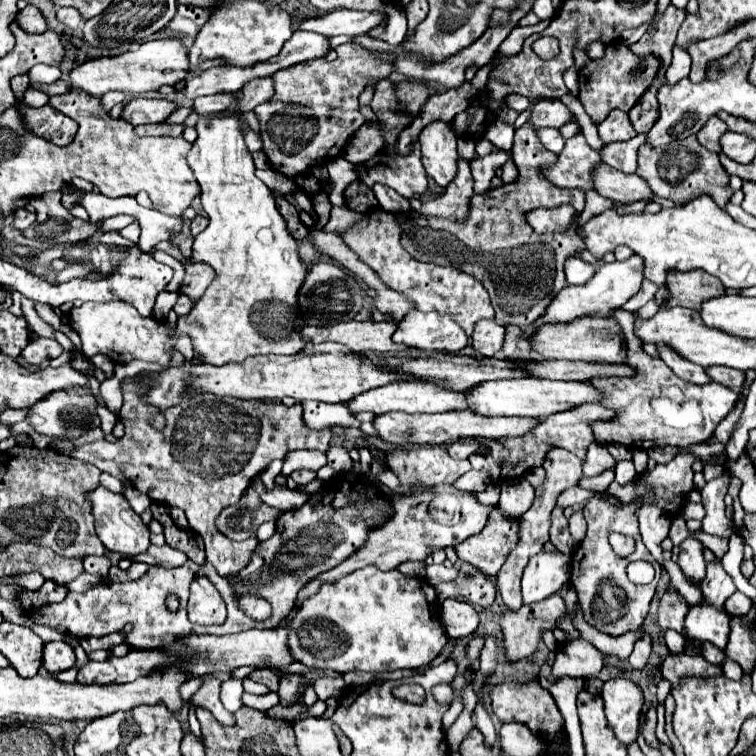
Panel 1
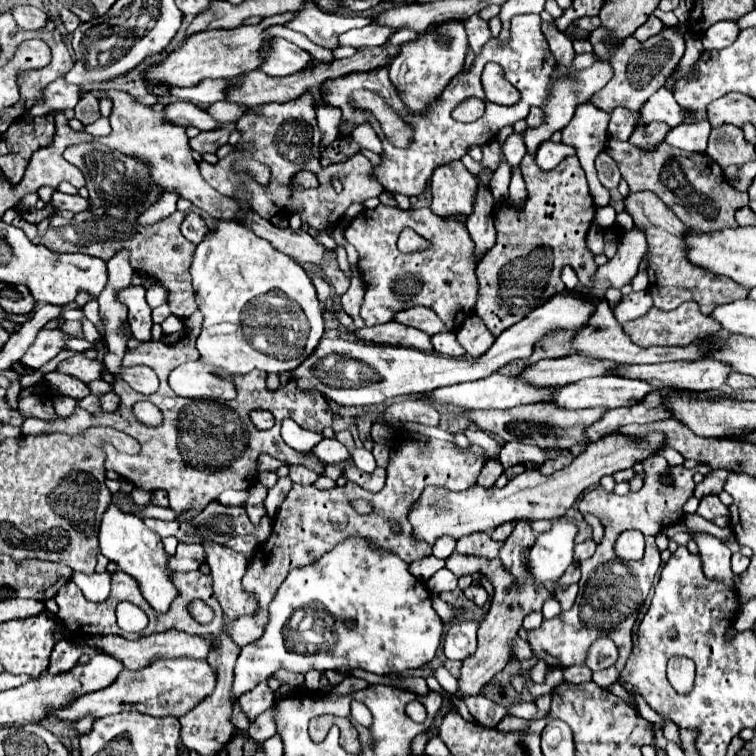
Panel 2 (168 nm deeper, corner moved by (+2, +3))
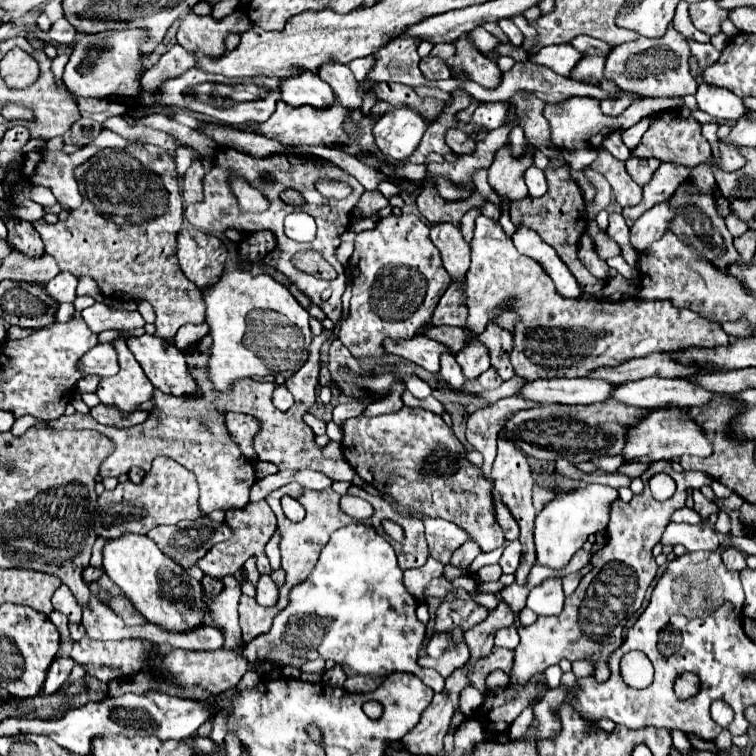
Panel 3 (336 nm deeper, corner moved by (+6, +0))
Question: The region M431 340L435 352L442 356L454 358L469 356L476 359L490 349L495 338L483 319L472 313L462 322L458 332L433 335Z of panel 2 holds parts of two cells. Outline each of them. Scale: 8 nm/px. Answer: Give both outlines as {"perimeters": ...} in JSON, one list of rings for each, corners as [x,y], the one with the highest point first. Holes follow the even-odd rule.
{"perimeters":[[[[472,313],[462,322],[455,336],[471,359],[482,357],[495,341],[494,334],[490,333],[483,319],[476,313]]],[[[455,332],[433,335],[431,340],[435,352],[441,354],[442,356],[454,358],[467,356],[466,350],[458,344]]]]}

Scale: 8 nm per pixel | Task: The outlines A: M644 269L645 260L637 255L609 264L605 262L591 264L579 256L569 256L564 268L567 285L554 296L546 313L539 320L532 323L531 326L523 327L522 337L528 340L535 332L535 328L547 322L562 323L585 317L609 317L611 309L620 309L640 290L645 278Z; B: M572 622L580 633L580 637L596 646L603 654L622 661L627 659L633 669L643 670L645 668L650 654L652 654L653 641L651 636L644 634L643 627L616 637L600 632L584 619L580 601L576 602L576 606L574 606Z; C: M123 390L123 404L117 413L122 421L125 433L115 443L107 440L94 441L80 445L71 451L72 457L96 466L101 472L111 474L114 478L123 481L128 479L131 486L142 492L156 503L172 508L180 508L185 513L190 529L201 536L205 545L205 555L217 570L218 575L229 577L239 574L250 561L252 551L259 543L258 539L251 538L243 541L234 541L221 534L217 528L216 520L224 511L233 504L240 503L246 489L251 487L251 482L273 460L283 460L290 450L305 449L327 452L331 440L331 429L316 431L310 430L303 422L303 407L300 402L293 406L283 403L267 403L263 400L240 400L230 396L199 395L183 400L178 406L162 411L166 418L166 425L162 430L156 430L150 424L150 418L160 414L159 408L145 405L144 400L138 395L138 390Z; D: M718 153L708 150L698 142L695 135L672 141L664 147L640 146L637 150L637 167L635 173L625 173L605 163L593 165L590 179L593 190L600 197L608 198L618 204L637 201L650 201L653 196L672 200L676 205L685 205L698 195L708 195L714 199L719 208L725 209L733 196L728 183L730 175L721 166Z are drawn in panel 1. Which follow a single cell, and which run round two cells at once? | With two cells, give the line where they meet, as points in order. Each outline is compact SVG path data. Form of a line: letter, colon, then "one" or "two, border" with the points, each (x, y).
A: two, border (598, 264), (592, 276), (583, 283), (567, 285)
B: two, border (645, 635), (634, 643), (627, 659)
C: one
D: two, border (634, 173), (646, 182), (653, 195)

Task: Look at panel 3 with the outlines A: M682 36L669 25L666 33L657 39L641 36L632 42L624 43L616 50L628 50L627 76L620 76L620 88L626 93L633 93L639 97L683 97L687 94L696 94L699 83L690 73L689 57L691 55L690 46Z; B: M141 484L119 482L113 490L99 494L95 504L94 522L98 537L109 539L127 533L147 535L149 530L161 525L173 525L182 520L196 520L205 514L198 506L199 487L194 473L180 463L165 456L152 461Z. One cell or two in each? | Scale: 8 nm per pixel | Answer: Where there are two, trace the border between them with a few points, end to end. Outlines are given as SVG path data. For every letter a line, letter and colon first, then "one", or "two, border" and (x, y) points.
A: one
B: one

